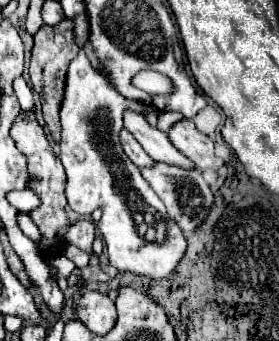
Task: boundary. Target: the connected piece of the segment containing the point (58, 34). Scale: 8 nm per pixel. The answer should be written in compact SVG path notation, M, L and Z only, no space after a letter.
M64 18L60 24L56 26L48 26L44 24L36 34L34 34L34 48L32 48L32 56L30 56L30 80L32 80L32 88L38 92L40 102L42 102L42 114L44 120L48 124L48 130L52 134L52 138L58 142L60 140L60 120L58 120L58 108L62 102L62 90L64 90L64 76L68 70L68 64L76 58L76 54L80 52L76 40L74 40L74 22Z

